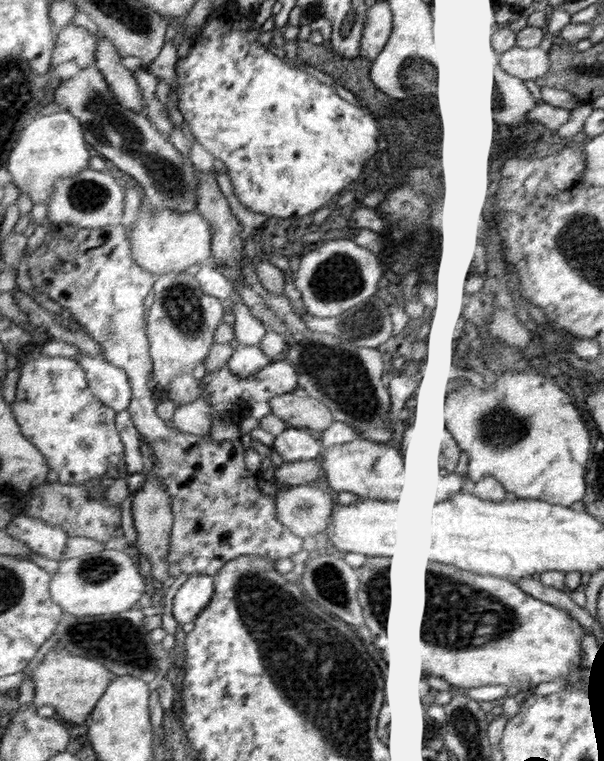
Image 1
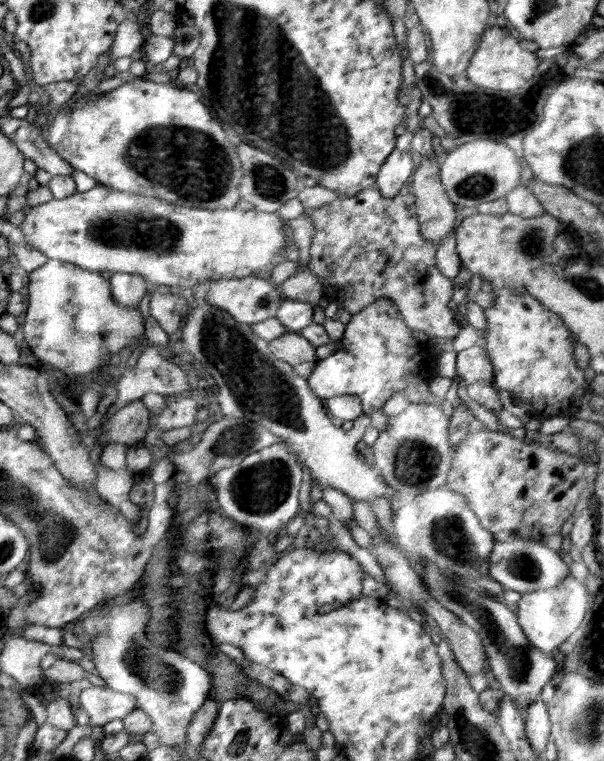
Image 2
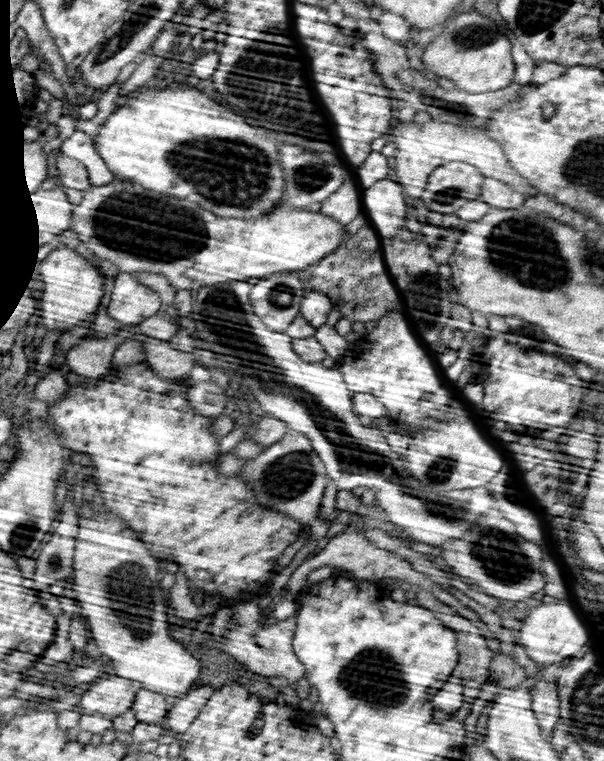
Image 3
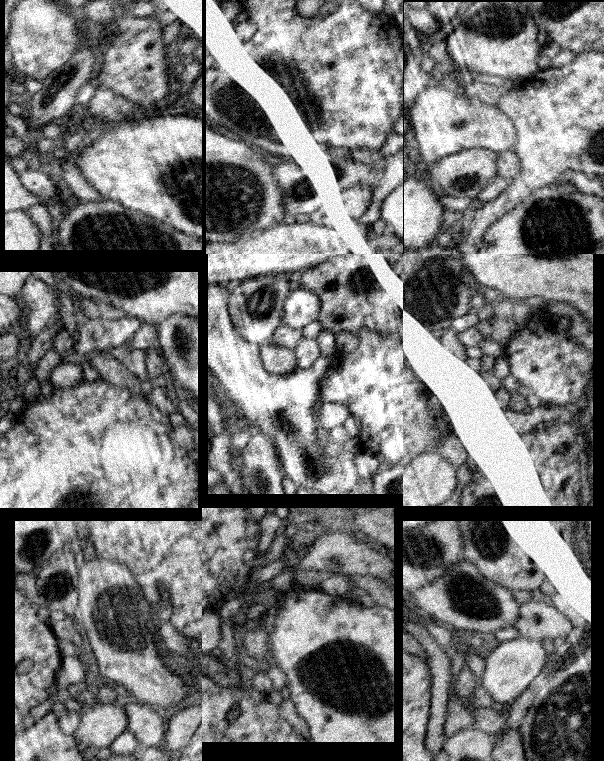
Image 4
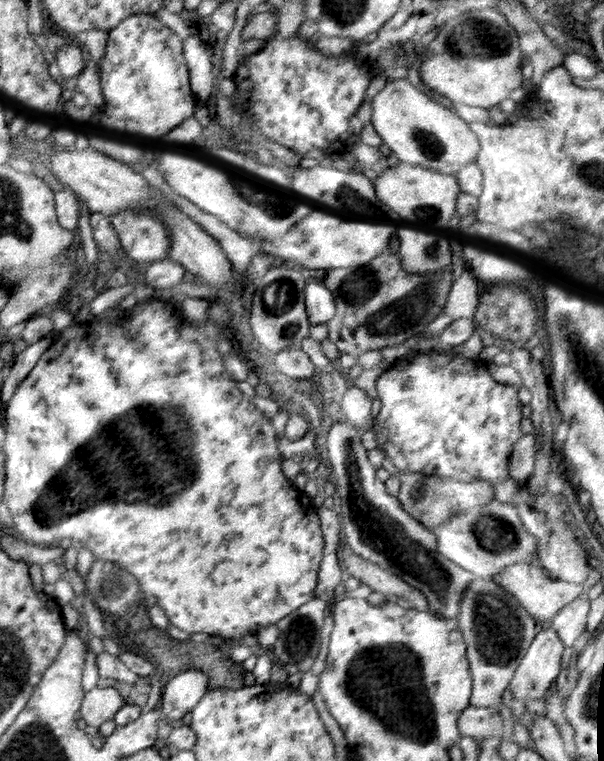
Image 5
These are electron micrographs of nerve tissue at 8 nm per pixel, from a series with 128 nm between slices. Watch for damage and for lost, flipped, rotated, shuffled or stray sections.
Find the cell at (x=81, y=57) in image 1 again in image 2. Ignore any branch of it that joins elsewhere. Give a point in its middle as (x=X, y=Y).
(x=537, y=721)

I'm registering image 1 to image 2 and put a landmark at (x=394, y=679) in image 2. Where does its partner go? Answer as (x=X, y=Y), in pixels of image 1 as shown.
(x=213, y=79)

